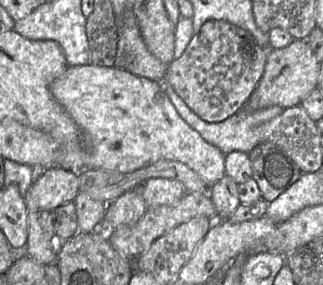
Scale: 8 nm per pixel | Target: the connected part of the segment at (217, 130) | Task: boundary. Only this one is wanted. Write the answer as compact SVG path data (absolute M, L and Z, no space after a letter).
M166 82L163 83L163 90L174 106L180 118L185 121L193 130L197 131L207 143L218 148L223 154L232 151L250 152L259 142L257 127L280 115L284 108L271 106L260 110L252 110L246 105L222 122L210 123L199 118L178 96L174 89Z

